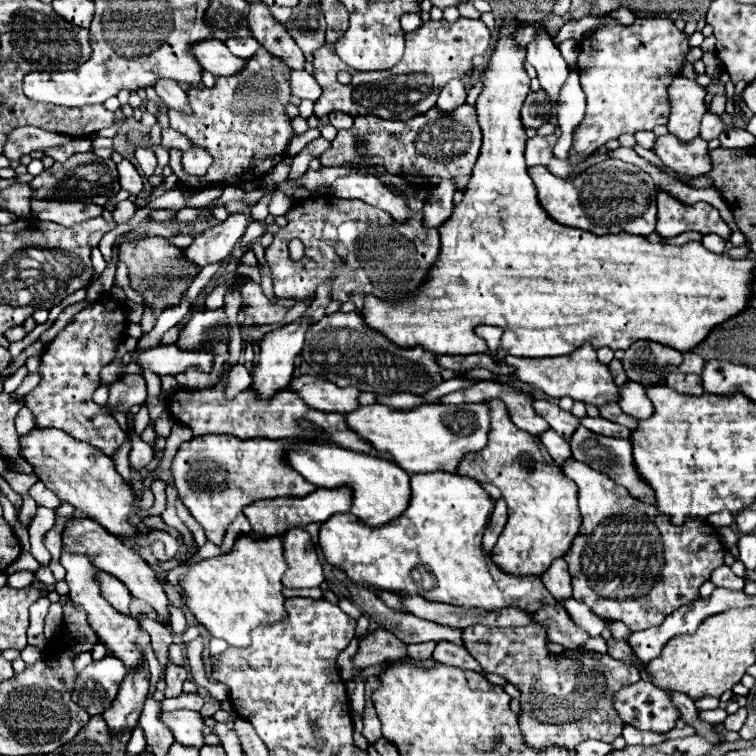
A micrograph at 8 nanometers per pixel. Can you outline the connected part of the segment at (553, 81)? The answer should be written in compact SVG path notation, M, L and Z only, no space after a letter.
M532 23L536 35L534 39L526 45L526 59L528 63L536 69L538 73L538 79L542 83L542 89L550 95L552 99L552 105L556 105L556 99L558 99L558 93L560 93L560 87L566 83L568 79L568 65L564 61L564 57L560 55L558 47L554 45L552 37L546 33L546 27L542 23Z

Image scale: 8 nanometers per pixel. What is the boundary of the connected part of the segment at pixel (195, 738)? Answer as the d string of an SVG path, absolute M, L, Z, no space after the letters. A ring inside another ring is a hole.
M176 709L176 711L160 711L162 723L170 729L174 739L182 745L202 747L202 715L190 709Z

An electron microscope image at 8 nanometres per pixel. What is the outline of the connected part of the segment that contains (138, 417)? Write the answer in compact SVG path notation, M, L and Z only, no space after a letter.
M144 404L141 406L139 412L134 415L134 428L138 435L140 435L150 422L148 407Z

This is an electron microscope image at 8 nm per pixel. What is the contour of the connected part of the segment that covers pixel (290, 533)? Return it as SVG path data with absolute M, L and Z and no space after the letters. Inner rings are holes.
M302 527L288 529L286 535L282 537L282 545L284 545L284 559L288 565L286 573L282 575L282 585L292 587L292 589L320 587L320 583L324 581L324 571L322 571L322 565L318 561L318 555L316 555L316 549L314 549L314 543L312 543L308 531Z

